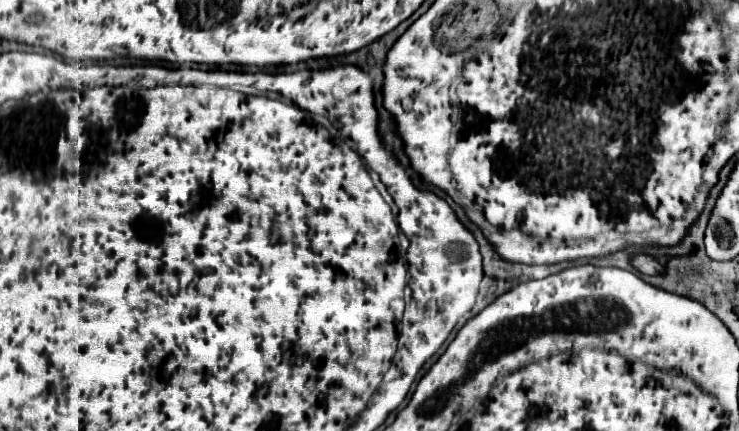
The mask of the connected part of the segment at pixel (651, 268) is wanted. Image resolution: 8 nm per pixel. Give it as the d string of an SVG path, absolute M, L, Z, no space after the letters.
M634 255L632 265L644 275L662 275L664 273L664 265L656 263L656 259L650 255Z

